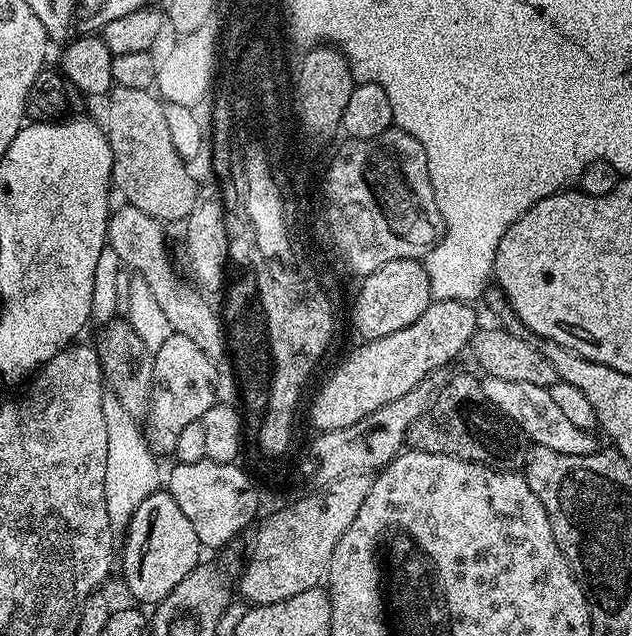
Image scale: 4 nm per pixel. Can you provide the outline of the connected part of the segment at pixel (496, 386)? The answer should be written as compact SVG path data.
M483 376L481 383L486 396L486 405L497 410L507 422L515 421L523 429L521 432L527 438L531 437L534 445L543 445L564 455L588 455L595 452L593 437L595 434L591 430L576 427L576 423L567 419L560 411L560 407L552 403L549 388L536 387L536 383L516 383L512 379L496 379L488 376Z

